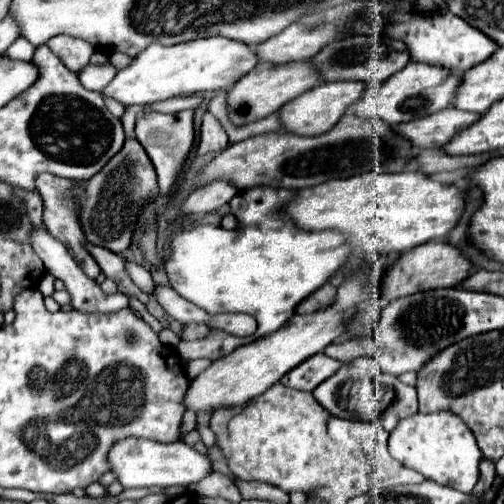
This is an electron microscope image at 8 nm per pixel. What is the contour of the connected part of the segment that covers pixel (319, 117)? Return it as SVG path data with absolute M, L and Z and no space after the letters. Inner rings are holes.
M330 82L330 84L318 84L312 90L300 94L298 98L286 102L276 114L280 118L282 130L286 132L294 132L298 136L320 136L322 132L328 132L338 120L340 116L346 112L346 108L350 104L354 104L362 92L366 90L366 84L358 84L358 82Z

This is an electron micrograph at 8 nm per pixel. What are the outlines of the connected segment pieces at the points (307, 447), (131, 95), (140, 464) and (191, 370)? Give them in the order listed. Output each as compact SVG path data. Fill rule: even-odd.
M278 382L242 408L230 408L230 410L226 408L226 410L214 412L210 420L210 430L216 434L216 444L222 448L228 468L232 470L236 478L268 482L268 484L282 488L284 492L302 490L308 494L316 486L330 484L340 468L338 448L326 432L328 416L330 414L314 400L312 392L300 392L294 388L286 388Z
M204 38L176 46L150 44L138 56L132 58L130 66L116 72L114 80L102 90L104 98L114 98L124 106L148 106L174 96L190 96L206 90L230 90L242 74L254 68L258 58L246 44L238 44L226 38Z
M124 438L112 444L108 452L108 462L110 462L110 470L116 474L118 482L124 488L190 486L194 482L200 482L212 470L210 460L198 454L194 448L190 448L182 440L164 444L164 442L154 442L146 438Z
M190 360L190 362L186 364L186 376L192 380L192 378L196 378L200 372L204 372L210 364L212 364L210 360Z

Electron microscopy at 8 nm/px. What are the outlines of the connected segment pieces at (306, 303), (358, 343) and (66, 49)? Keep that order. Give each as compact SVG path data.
M324 284L322 288L318 288L314 294L310 294L306 300L302 300L296 306L296 314L312 314L312 312L318 312L318 310L332 306L336 302L336 292L338 292L336 286Z
M364 338L364 340L346 340L342 344L326 346L324 354L332 356L334 360L340 360L340 362L350 362L350 360L360 358L360 356L376 354L376 344L372 344L370 338Z
M54 36L54 40L50 40L48 48L72 72L82 70L90 62L90 56L96 50L96 48L92 48L92 44L86 44L86 40L74 38L74 36Z

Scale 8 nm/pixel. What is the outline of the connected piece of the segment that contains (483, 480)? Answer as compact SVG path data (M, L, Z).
M482 458L480 464L480 480L474 486L474 494L482 494L486 488L490 488L494 482L494 462L490 462L488 458Z

